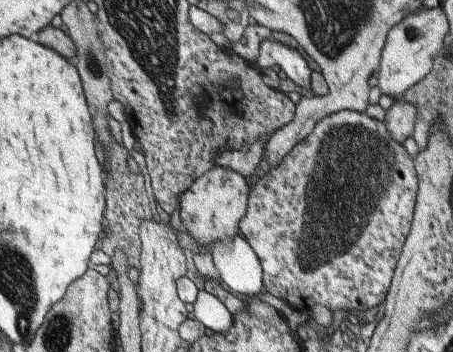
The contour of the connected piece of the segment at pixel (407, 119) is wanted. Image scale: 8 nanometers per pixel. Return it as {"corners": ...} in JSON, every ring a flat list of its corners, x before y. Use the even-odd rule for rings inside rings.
{"corners":[[394,101,386,111,384,125,396,141,404,141,413,136,413,131,418,123,416,119,416,104,408,101]]}

